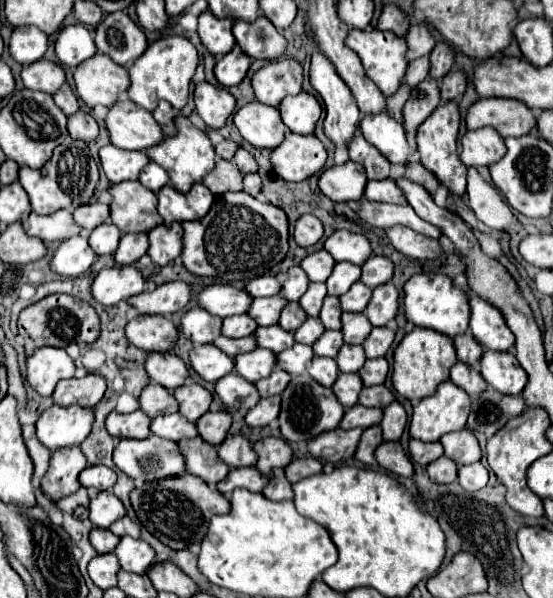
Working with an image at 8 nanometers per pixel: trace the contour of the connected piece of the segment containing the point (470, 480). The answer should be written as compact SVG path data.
M472 463L472 465L458 467L458 483L466 491L478 491L478 489L486 487L486 483L488 483L488 471L484 469L482 463Z

